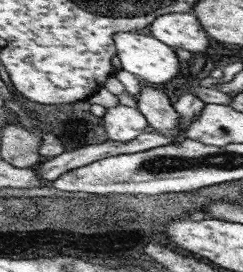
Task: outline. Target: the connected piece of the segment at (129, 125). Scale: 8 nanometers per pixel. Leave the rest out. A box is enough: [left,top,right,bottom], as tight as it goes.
[102,103,149,141]

